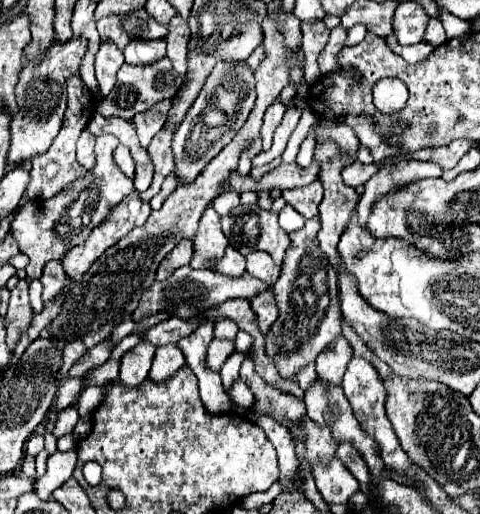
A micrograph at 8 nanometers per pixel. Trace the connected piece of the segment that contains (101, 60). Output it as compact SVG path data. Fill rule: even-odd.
M103 42L99 46L99 52L95 56L95 76L99 82L99 90L102 96L109 95L115 86L115 74L123 64L123 52L109 42Z

